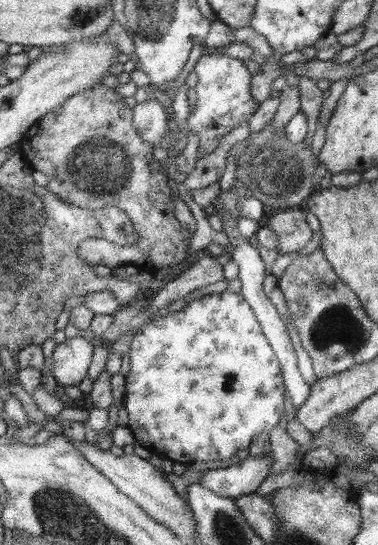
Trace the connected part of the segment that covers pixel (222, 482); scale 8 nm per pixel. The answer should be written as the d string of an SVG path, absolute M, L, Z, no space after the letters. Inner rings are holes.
M251 457L226 469L201 468L201 485L220 497L237 498L256 492L269 475L273 458Z

